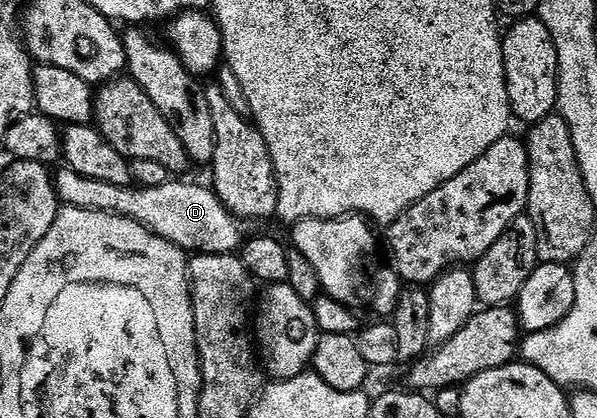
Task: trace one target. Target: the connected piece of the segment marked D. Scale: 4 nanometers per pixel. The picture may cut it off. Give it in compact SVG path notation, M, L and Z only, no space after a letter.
M66 165L55 172L56 195L64 207L77 207L83 211L101 211L121 215L149 227L158 237L181 247L185 253L202 255L231 255L244 246L245 224L222 205L211 186L169 181L157 187L139 185L110 185L107 181L94 181L82 173L74 173Z

